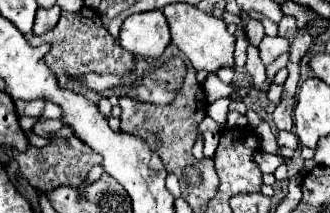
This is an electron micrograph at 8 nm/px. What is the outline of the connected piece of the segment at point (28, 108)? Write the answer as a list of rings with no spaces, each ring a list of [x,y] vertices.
[[[39,98],[39,100],[29,100],[29,102],[17,102],[17,114],[19,116],[33,116],[33,118],[39,118],[41,112],[43,112],[43,106],[45,102]]]

